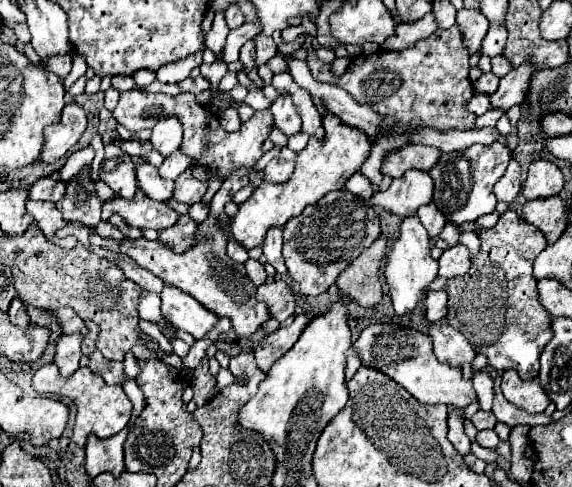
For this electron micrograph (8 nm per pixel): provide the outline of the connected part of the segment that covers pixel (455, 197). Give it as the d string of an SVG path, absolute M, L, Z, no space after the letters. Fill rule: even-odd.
M501 142L491 146L475 144L467 152L449 152L443 154L439 164L429 170L435 182L433 202L443 212L443 216L455 224L477 220L483 214L495 210L497 198L493 196L493 184L505 174L505 168L511 160L511 152Z

